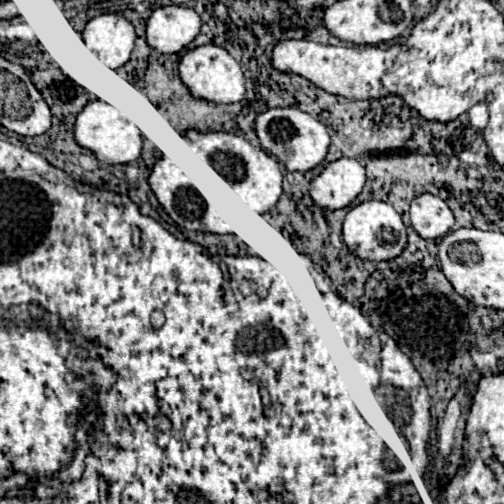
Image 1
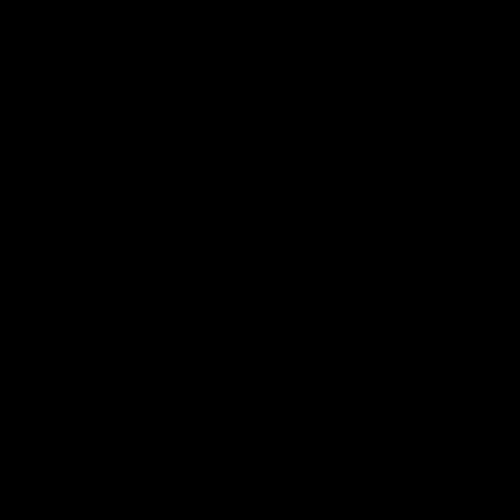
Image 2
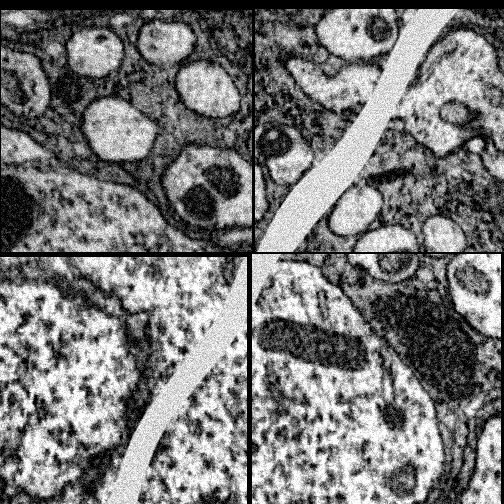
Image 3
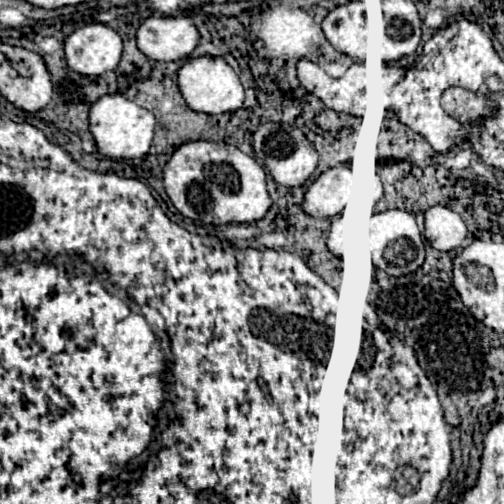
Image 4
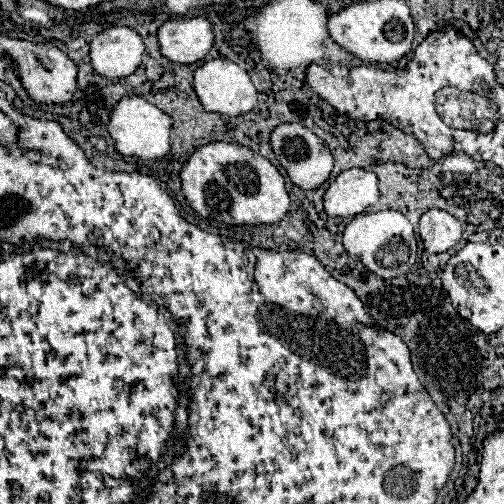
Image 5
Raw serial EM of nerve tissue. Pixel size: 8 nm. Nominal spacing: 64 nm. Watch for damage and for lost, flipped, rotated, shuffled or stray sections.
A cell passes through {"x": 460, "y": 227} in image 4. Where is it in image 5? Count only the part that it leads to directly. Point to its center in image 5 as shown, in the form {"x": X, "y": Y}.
{"x": 439, "y": 231}

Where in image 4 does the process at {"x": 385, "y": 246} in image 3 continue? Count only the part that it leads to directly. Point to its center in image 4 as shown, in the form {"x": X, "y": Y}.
{"x": 391, "y": 241}

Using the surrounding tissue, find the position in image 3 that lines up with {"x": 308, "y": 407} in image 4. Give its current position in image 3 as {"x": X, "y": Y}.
{"x": 324, "y": 416}

